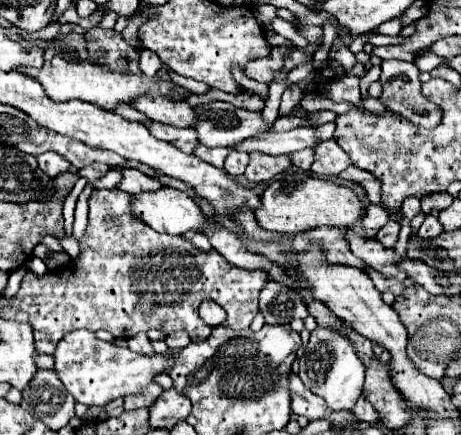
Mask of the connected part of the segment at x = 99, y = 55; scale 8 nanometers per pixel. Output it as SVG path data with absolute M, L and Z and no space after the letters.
M101 26L85 32L89 60L105 64L107 68L119 68L121 72L139 72L139 52L131 48L119 32L103 30Z

